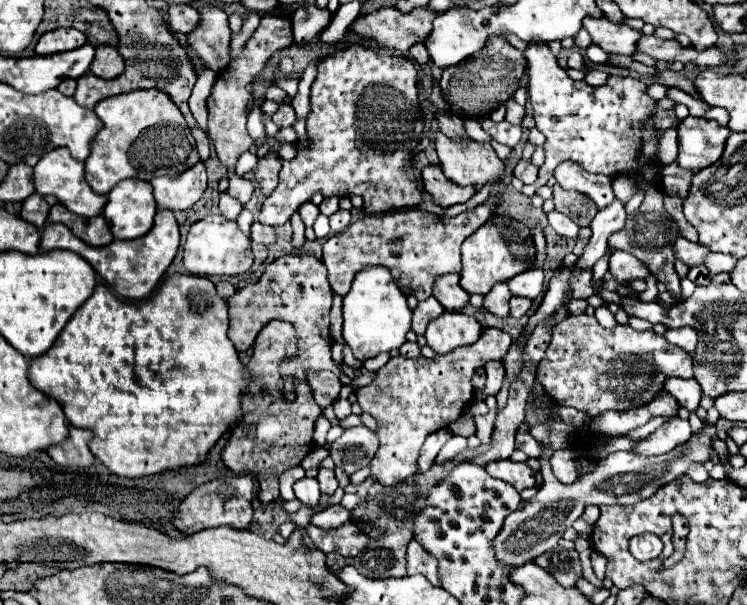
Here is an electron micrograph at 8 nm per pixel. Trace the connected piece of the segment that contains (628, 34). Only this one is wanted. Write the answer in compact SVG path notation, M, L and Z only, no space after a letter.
M586 16L582 26L592 36L592 42L596 46L600 46L604 52L632 56L634 48L636 48L636 40L640 38L640 32L636 32L624 24L616 24L616 22L608 20L606 16L600 16L600 18Z

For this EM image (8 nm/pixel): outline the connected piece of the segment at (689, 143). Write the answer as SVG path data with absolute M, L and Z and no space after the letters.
M694 116L684 118L678 126L678 164L692 170L712 166L722 156L728 134L730 130L720 126L716 120Z

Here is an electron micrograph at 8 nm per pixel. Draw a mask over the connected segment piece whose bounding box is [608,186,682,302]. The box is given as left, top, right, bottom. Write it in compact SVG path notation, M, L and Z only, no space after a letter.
M648 186L646 194L644 194L644 202L636 210L636 214L628 216L626 226L620 232L616 232L612 236L612 240L608 240L608 244L610 244L610 248L628 250L638 260L644 260L644 264L648 264L648 268L652 268L652 274L656 274L656 278L666 284L672 298L676 302L680 302L680 298L682 298L680 278L674 270L674 240L678 236L680 236L678 224L668 216L668 212L664 208L664 192L660 192L660 188L656 188L656 186Z

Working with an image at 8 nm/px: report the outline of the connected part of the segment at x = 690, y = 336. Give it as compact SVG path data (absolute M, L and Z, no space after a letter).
M684 326L684 328L674 328L674 330L668 328L666 334L664 334L664 338L666 338L668 342L684 348L686 352L694 352L696 342L698 342L696 330L694 330L694 328L688 328L688 326Z

